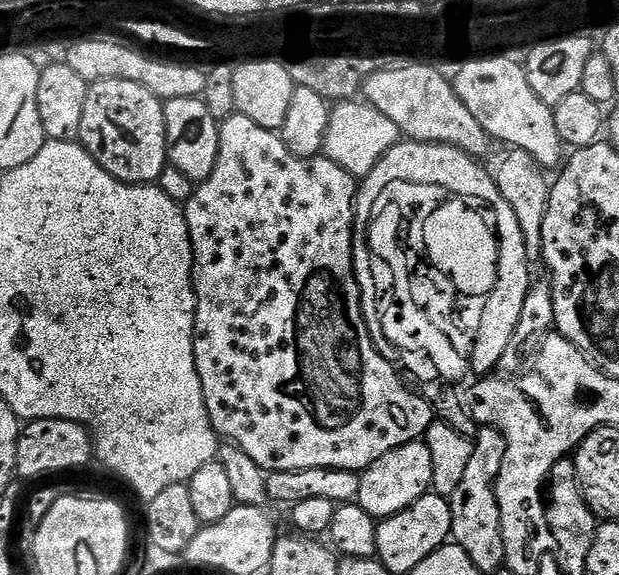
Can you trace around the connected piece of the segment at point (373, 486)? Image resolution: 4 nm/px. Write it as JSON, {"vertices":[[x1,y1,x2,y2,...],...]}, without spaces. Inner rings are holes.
{"vertices":[[422,439,409,442,405,446,397,446,397,450,389,450,373,466,364,468,361,473,361,490,357,503,365,514,375,517,376,521,387,520,393,514,401,514,417,498,432,491,433,457,429,454,429,446]]}

